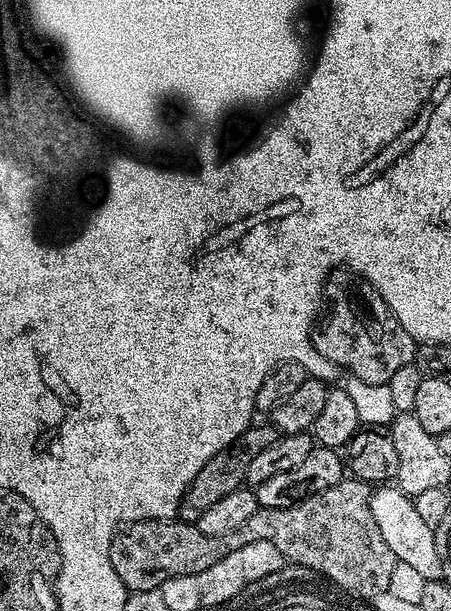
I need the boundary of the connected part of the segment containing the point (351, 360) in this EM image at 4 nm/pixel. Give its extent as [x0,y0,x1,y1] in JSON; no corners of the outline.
[312,267,416,388]

